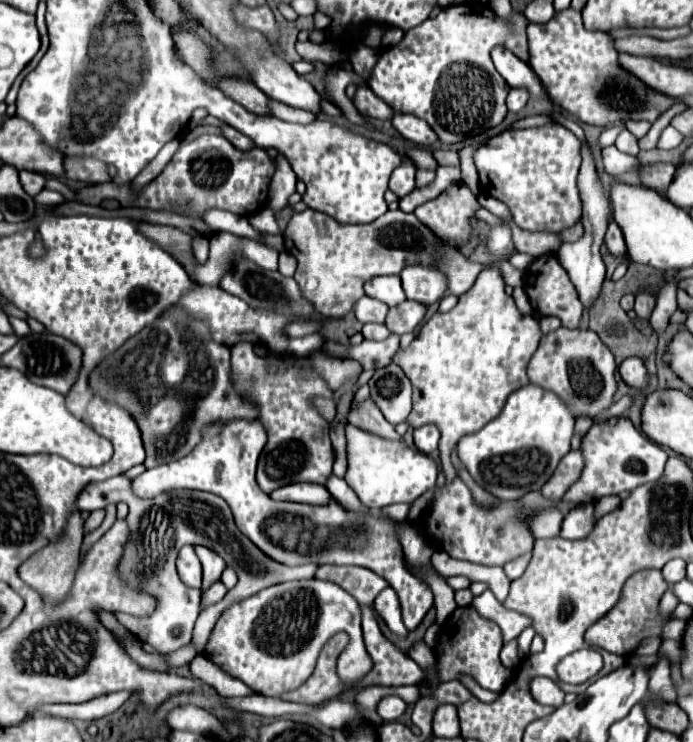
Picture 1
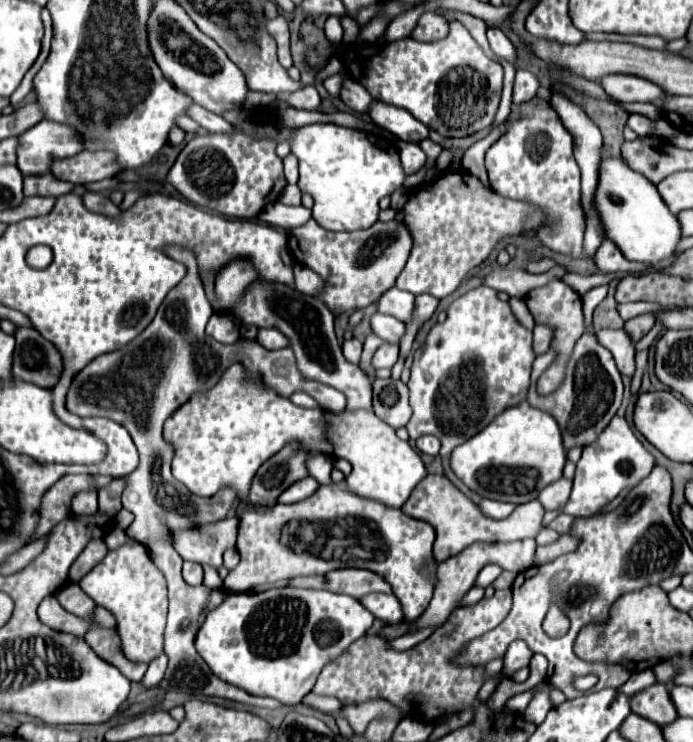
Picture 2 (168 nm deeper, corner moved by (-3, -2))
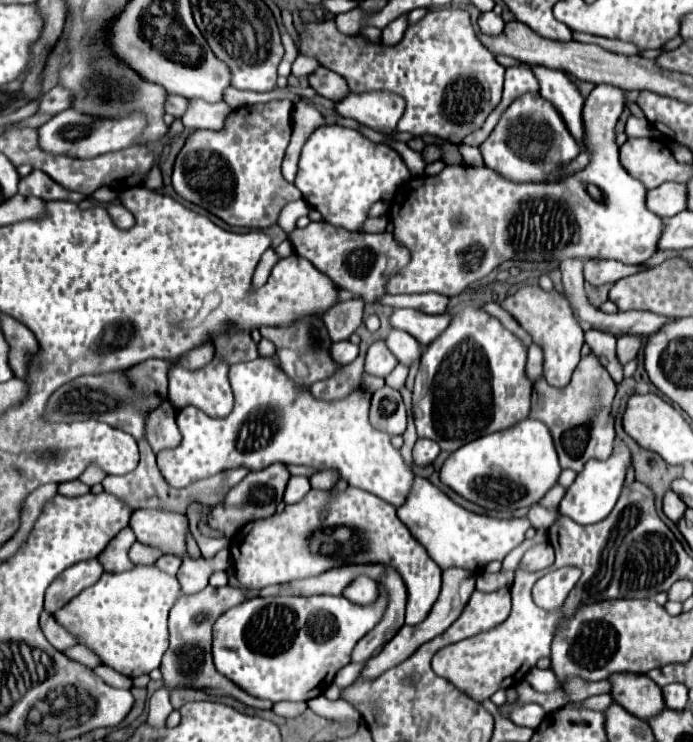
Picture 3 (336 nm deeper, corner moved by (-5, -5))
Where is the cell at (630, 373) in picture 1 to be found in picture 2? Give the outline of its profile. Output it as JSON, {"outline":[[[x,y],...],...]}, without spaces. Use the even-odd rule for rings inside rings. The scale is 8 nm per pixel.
{"outline":[[[605,328],[605,332],[595,332],[597,340],[613,354],[617,370],[623,376],[633,376],[635,372],[635,346],[629,340],[629,336],[623,330],[609,330]]]}

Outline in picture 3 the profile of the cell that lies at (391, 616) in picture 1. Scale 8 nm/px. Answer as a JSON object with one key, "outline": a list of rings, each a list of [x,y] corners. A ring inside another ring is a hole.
{"outline":[[[355,579],[351,589],[347,589],[343,595],[357,605],[373,605],[379,599],[379,587],[371,579]]]}

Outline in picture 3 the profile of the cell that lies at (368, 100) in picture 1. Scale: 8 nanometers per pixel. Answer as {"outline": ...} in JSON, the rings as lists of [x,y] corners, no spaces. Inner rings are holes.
{"outline":[[[319,67],[315,73],[311,73],[309,83],[319,95],[323,95],[335,103],[339,103],[339,99],[343,101],[351,93],[347,81],[339,73],[329,71],[325,67]]]}

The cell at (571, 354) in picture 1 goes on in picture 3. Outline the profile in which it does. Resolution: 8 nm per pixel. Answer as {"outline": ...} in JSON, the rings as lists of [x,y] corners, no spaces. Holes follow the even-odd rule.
{"outline":[[[593,353],[579,361],[567,387],[555,389],[547,385],[543,375],[533,383],[529,417],[539,419],[549,427],[563,469],[571,467],[579,473],[589,459],[607,459],[611,455],[615,441],[615,419],[611,415],[615,393],[615,381]]]}

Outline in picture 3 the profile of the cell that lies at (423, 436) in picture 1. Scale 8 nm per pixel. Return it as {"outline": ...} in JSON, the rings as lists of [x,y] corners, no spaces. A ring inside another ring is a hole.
{"outline":[[[417,439],[413,447],[413,461],[415,465],[429,465],[439,455],[439,445],[431,439]]]}

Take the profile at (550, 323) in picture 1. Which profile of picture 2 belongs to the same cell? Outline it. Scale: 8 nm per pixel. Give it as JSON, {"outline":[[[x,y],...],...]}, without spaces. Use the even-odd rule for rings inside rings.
{"outline":[[[535,326],[535,330],[533,330],[533,352],[537,356],[545,354],[549,350],[551,338],[553,338],[553,332],[547,326]]]}

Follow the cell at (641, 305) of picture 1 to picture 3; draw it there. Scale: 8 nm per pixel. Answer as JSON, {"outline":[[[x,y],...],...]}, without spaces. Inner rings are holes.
{"outline":[[[621,335],[617,339],[617,351],[619,351],[619,361],[625,365],[627,361],[635,359],[641,349],[641,335]]]}

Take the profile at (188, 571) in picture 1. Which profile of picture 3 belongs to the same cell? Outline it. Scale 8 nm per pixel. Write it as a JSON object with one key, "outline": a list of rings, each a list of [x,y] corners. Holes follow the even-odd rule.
{"outline":[[[222,549],[211,559],[183,559],[183,565],[177,573],[183,593],[197,593],[207,587],[209,575],[216,571],[226,571],[231,565],[229,549]]]}

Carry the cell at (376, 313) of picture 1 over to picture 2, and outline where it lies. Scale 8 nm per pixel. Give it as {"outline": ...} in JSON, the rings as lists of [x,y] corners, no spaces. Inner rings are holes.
{"outline":[[[379,312],[371,318],[371,328],[377,336],[381,336],[385,342],[391,342],[391,344],[399,344],[399,340],[405,334],[405,324],[401,320]]]}

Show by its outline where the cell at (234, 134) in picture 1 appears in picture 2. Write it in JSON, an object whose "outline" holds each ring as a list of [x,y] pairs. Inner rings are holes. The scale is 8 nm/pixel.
{"outline":[[[191,104],[187,116],[193,118],[207,132],[231,132],[233,130],[233,126],[229,122],[225,122],[221,116],[213,114],[213,112],[205,110],[205,108],[201,108],[199,104]]]}

